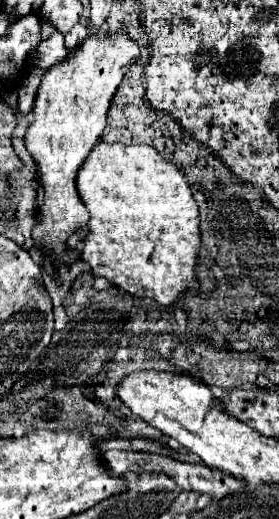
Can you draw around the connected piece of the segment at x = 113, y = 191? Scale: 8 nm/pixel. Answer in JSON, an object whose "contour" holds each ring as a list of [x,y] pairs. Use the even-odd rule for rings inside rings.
{"contour":[[[98,142],[78,170],[76,188],[90,212],[90,232],[82,240],[80,260],[90,264],[94,276],[106,278],[128,294],[150,296],[164,306],[176,302],[186,288],[190,292],[198,290],[198,280],[194,276],[194,262],[200,250],[198,204],[192,198],[186,176],[172,162],[166,162],[152,146]]]}

